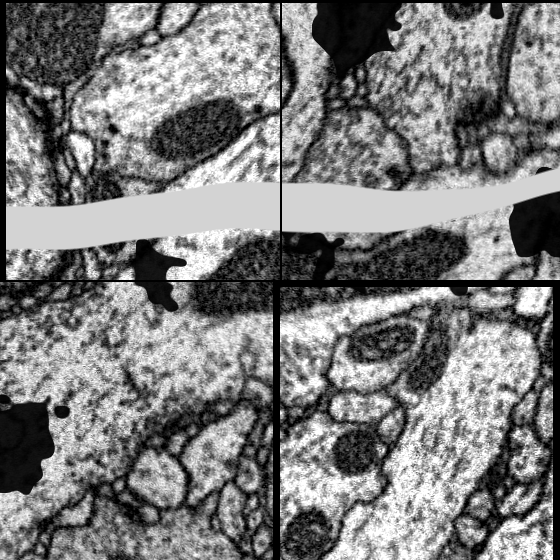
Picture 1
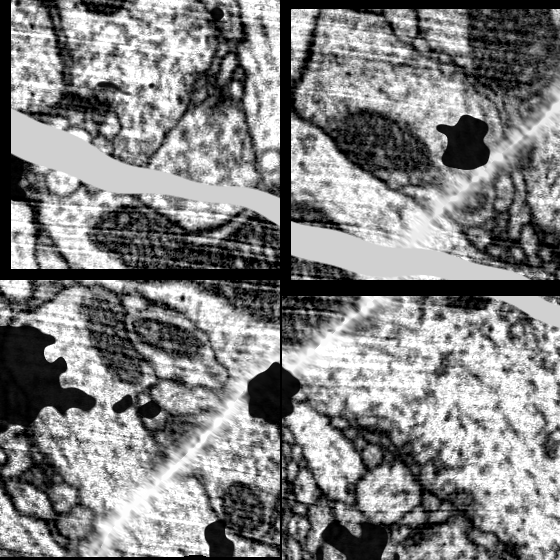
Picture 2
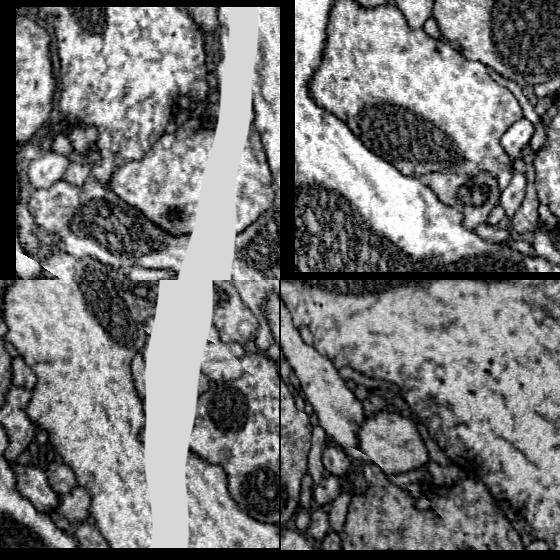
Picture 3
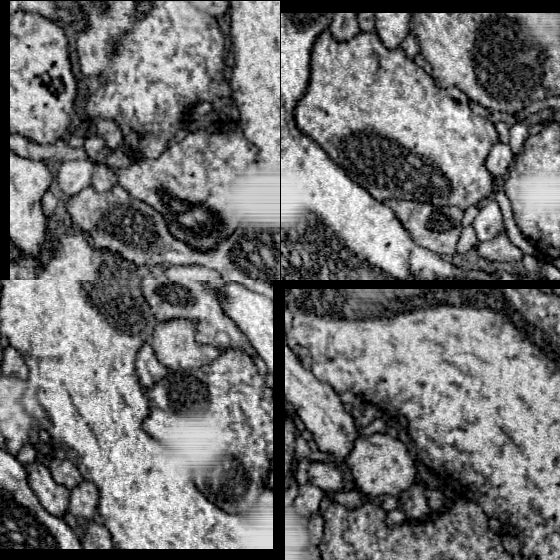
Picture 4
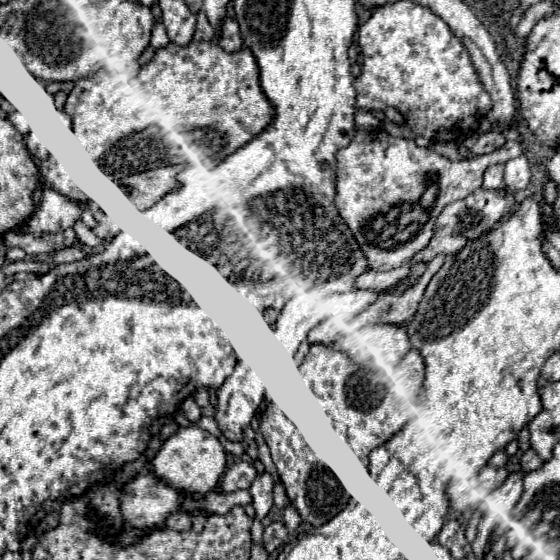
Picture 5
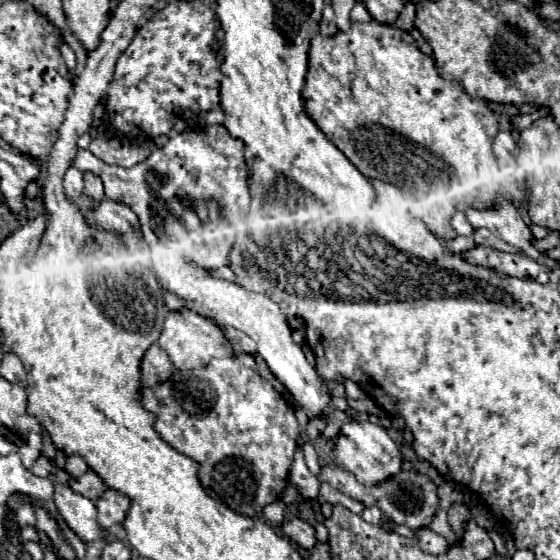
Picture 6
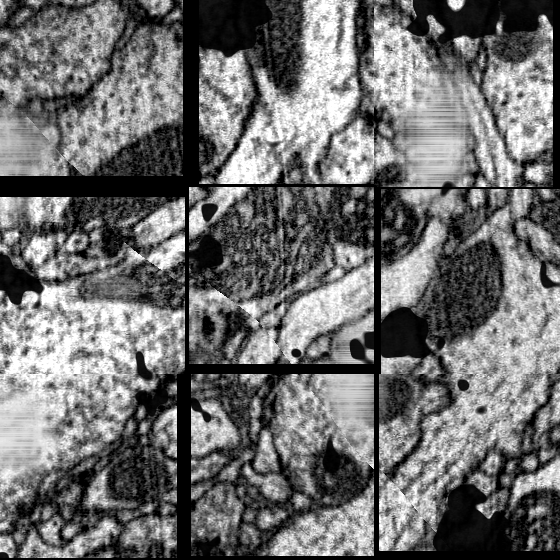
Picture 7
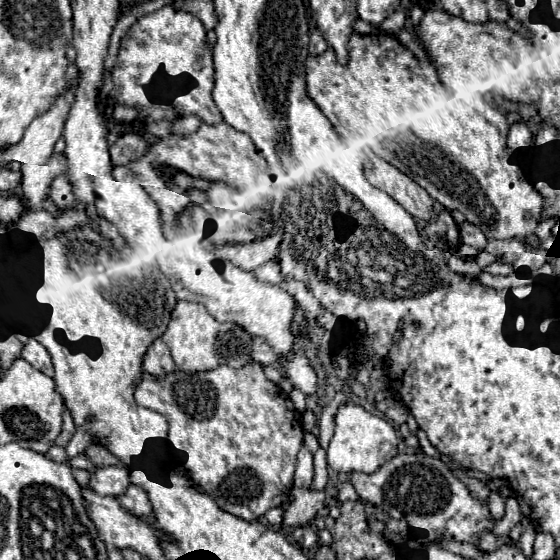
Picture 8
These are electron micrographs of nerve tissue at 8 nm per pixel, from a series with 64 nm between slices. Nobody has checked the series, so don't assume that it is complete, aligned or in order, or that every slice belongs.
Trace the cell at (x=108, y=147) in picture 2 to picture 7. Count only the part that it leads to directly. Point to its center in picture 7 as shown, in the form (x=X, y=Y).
(x=476, y=194)

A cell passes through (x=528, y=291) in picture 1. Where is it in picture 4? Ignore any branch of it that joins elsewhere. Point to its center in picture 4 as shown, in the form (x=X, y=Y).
(x=25, y=182)

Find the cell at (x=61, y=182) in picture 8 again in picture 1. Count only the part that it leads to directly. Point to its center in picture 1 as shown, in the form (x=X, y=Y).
(x=498, y=153)

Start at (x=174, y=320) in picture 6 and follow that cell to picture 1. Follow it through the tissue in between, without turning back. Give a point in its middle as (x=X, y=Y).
(x=348, y=407)

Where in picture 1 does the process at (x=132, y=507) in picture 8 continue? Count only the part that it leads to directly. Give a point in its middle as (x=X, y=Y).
(x=471, y=533)

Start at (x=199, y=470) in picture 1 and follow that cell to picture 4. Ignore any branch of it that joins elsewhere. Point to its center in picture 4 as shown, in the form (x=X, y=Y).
(x=317, y=403)

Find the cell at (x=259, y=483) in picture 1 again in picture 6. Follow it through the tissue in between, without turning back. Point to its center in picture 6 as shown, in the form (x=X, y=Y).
(x=409, y=499)

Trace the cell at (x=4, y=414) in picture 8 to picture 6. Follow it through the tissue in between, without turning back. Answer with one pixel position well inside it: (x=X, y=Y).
(x=13, y=430)

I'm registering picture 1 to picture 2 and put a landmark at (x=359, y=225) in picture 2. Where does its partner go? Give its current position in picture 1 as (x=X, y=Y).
(x=205, y=255)

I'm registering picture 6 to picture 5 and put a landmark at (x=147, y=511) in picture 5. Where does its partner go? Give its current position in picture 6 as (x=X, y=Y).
(x=414, y=511)

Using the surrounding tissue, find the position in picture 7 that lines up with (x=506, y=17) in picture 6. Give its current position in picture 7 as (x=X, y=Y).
(x=53, y=11)

